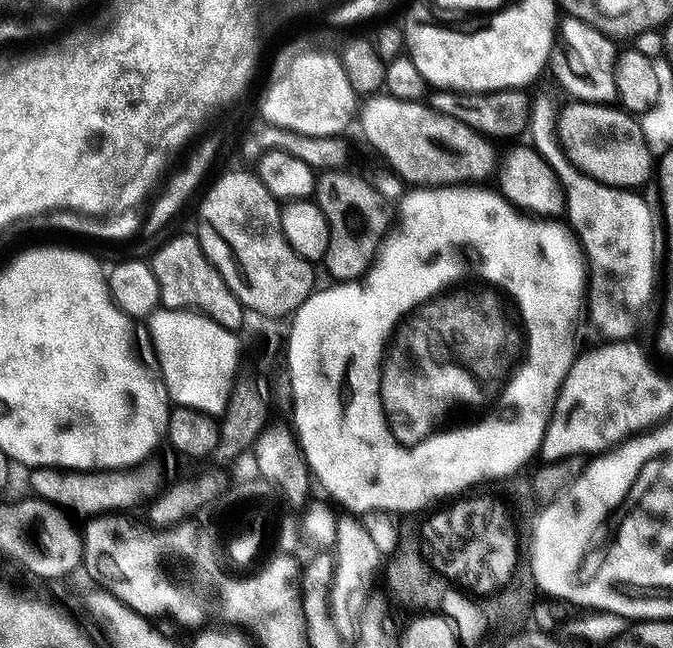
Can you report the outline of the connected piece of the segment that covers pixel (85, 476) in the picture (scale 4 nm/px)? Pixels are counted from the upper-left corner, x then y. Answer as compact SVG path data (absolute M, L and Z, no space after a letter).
M145 462L131 470L97 470L94 472L77 472L63 468L33 468L27 473L29 475L28 484L32 487L31 495L33 497L57 504L59 508L63 508L77 517L80 515L84 516L83 518L91 518L101 514L116 514L121 510L128 510L124 508L136 508L143 500L151 501L157 495L161 484L159 470L151 468L150 465L151 463Z

